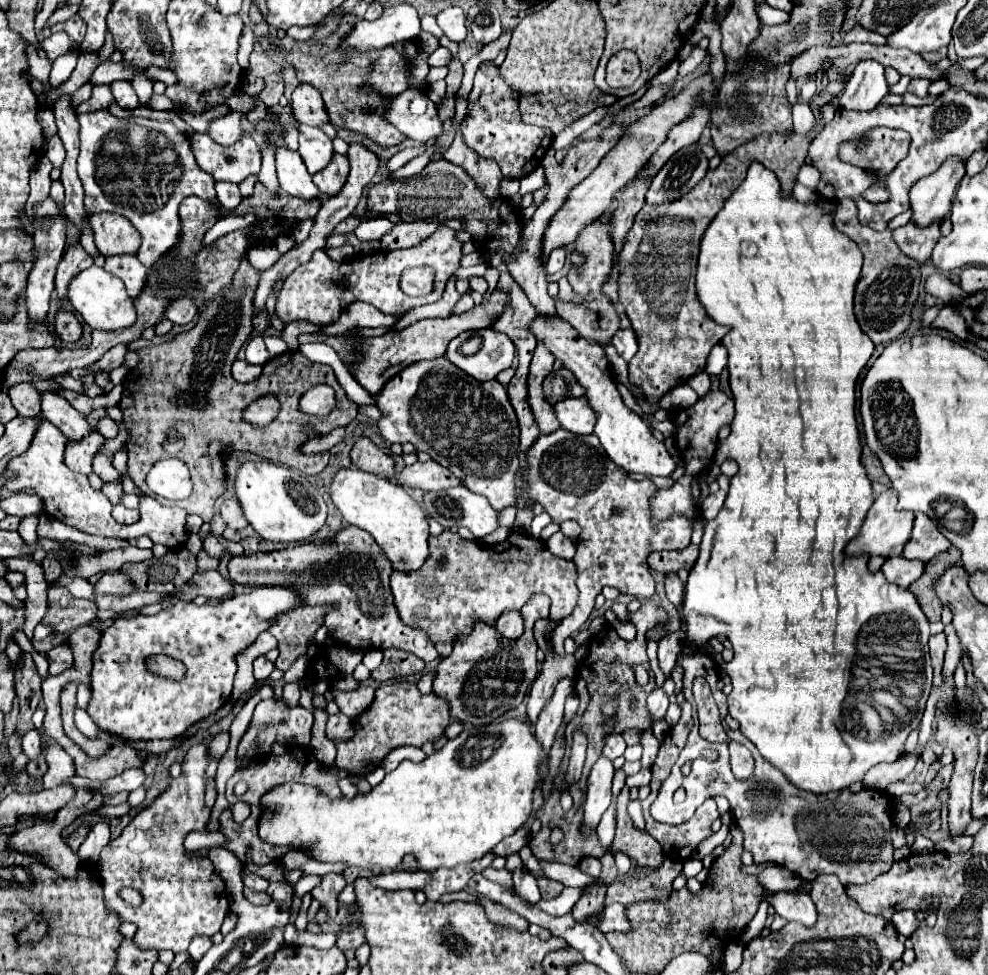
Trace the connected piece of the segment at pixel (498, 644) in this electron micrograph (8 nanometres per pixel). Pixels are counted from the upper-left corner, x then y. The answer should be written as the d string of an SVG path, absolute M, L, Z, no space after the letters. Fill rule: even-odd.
M533 595L523 607L525 633L519 641L509 641L497 633L493 625L477 621L469 637L457 637L453 641L453 653L439 661L433 691L451 703L451 717L471 725L493 723L503 713L521 705L525 691L537 677L537 643L533 637L533 625L539 619L547 619L551 601L547 595Z

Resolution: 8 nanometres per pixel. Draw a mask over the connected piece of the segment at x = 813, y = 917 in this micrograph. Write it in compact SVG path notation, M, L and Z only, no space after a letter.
M773 893L765 897L777 911L777 915L787 921L797 921L805 927L813 927L817 923L817 909L809 897L809 893Z

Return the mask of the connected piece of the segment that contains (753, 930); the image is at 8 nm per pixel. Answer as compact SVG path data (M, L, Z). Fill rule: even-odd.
M763 900L760 903L759 909L754 916L754 918L751 920L751 922L748 924L745 933L741 937L741 942L745 945L747 943L750 943L753 941L753 939L756 939L760 936L760 933L762 929L765 927L766 919L765 917L768 913L767 910L770 907L769 903Z

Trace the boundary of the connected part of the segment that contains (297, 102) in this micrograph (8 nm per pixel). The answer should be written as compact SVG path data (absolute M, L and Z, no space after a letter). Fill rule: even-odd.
M297 85L297 89L293 91L291 107L293 107L293 115L297 123L319 127L321 123L329 121L321 93L313 89L311 85Z

